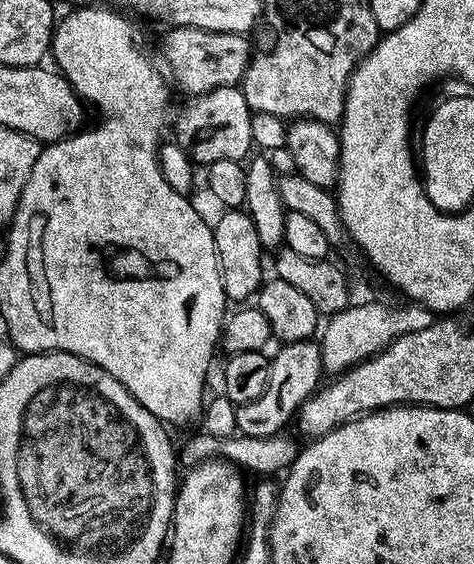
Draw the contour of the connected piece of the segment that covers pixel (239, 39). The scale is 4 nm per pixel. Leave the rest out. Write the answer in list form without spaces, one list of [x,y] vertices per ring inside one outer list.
[[[176,26],[165,32],[167,34],[166,39],[162,42],[163,59],[161,58],[161,61],[164,66],[164,61],[166,61],[165,69],[168,71],[173,85],[177,89],[179,86],[186,96],[207,94],[216,88],[225,86],[238,86],[244,72],[250,66],[252,42],[245,34],[204,32],[200,28],[191,26]]]

